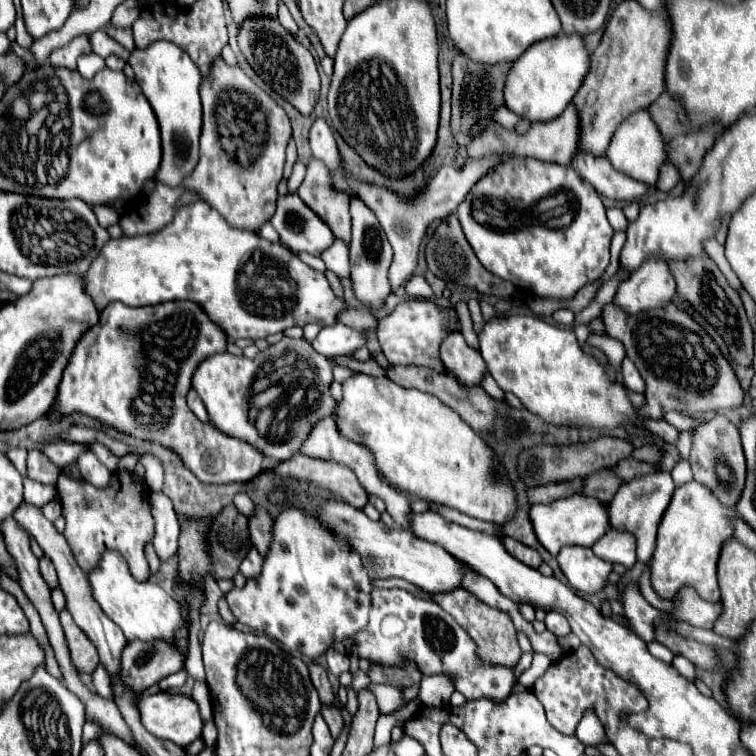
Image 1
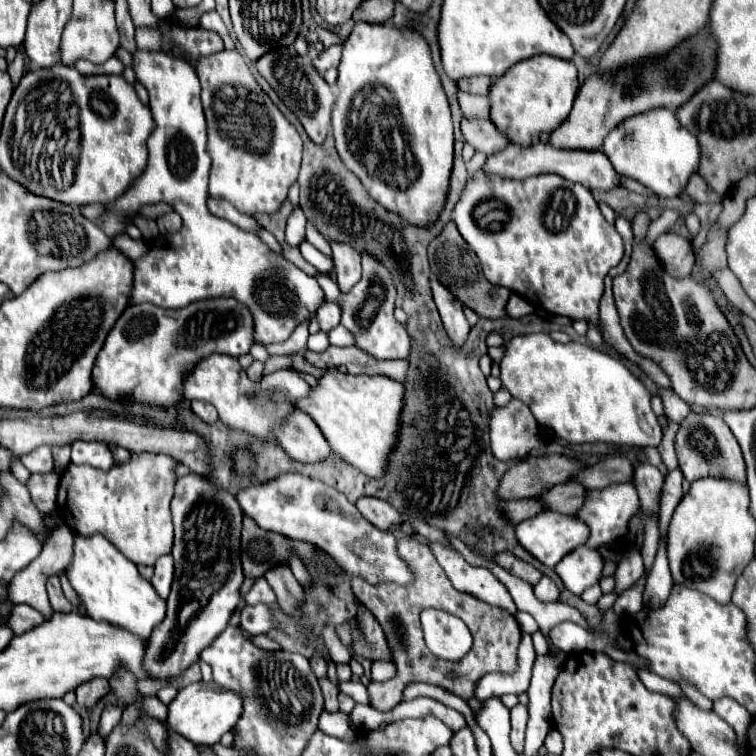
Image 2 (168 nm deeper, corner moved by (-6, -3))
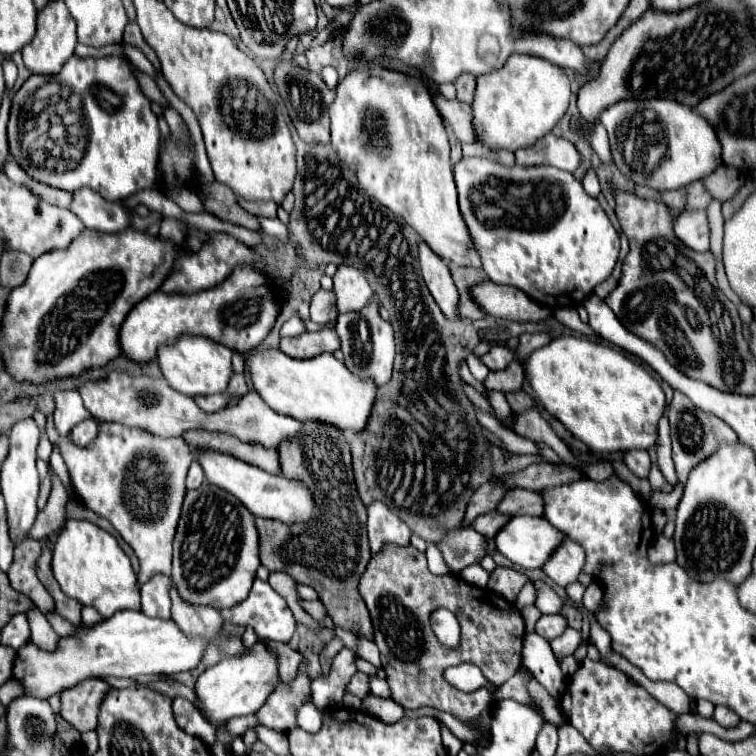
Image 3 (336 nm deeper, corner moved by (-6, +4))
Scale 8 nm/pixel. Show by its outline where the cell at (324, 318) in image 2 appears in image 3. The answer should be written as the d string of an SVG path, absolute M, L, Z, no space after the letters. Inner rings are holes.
M341 265L333 281L335 281L333 291L337 293L339 313L351 313L351 311L359 313L373 297L369 283L365 281L363 273L357 271L355 267Z

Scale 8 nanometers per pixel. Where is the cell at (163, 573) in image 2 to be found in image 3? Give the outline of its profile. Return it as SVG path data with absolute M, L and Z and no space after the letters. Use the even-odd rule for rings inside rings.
M157 575L141 587L141 611L149 617L159 617L159 619L171 617L169 577Z

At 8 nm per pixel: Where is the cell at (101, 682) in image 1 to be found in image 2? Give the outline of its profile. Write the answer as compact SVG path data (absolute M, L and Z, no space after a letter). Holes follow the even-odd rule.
M107 704L107 706L105 706L105 710L103 710L103 714L101 714L99 730L97 730L103 738L107 738L107 736L111 734L111 730L119 724L121 712L123 712L123 710L121 710L119 706L115 706L115 704Z

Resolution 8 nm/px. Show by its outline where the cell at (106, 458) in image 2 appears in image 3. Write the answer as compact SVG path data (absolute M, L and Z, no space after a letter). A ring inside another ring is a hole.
M89 417L89 419L81 421L79 425L75 425L75 427L71 429L73 443L75 443L75 445L79 445L79 447L89 445L89 443L97 437L97 429L99 429L99 423L97 423L93 417Z

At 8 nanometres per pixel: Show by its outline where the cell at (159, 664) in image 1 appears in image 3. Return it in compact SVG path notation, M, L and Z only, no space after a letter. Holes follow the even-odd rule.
M209 483L189 491L173 543L171 579L177 583L179 595L195 605L201 603L213 605L215 609L229 609L247 597L259 565L257 527L249 509L231 493Z

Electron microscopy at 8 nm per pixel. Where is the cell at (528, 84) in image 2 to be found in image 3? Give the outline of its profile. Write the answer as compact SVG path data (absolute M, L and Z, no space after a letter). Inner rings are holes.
M513 53L503 69L479 75L473 97L473 129L477 141L487 151L517 151L535 145L537 139L551 133L569 107L569 77L565 71L541 57Z

